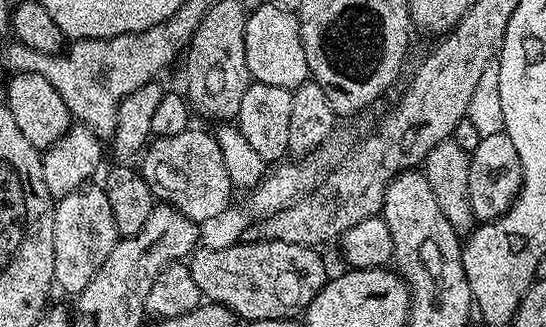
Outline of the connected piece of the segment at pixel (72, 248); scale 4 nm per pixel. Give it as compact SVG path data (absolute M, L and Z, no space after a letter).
M85 185L80 190L63 195L56 203L54 213L54 280L71 297L79 296L86 285L102 269L102 261L110 257L118 238L114 225L114 213L110 213L110 201L106 201L103 186Z

